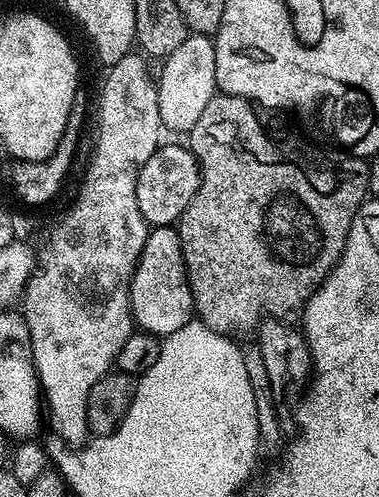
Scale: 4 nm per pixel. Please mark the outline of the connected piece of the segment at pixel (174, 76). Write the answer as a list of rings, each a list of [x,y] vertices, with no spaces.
[[[190,33],[183,44],[165,58],[161,67],[162,76],[157,76],[156,82],[162,126],[167,132],[188,133],[196,121],[200,121],[200,113],[204,113],[208,101],[212,101],[216,94],[216,49],[213,38]]]

